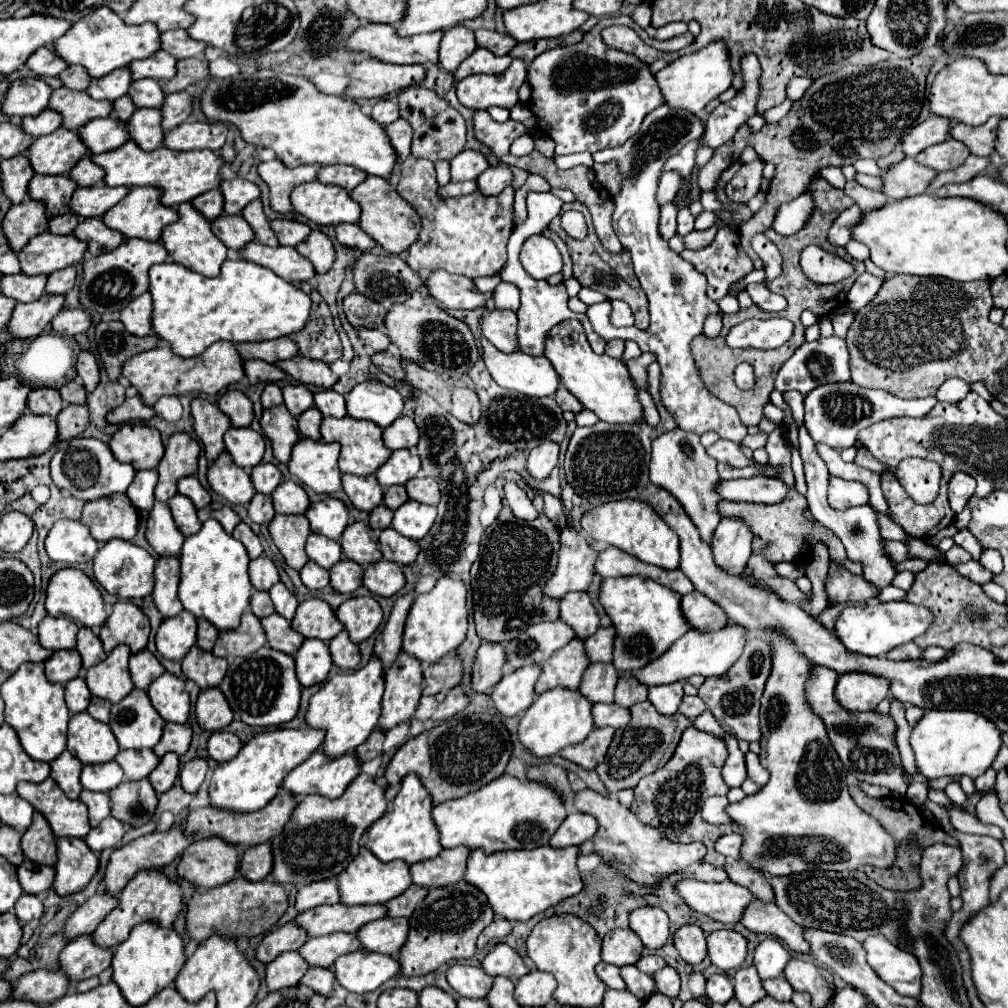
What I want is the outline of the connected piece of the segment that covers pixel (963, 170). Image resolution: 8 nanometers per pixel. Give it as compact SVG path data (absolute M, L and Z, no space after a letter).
M968 156L966 162L954 170L948 170L948 172L942 172L942 174L936 174L936 178L932 180L930 184L930 190L938 190L940 186L946 186L946 184L960 184L960 182L968 182L972 180L974 176L978 176L980 172L984 172L988 168L990 160L988 158L978 158L978 156Z

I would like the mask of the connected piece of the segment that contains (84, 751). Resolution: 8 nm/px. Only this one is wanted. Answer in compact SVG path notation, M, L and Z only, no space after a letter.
M88 712L74 714L68 724L68 750L82 764L102 764L120 752L110 726L94 720Z

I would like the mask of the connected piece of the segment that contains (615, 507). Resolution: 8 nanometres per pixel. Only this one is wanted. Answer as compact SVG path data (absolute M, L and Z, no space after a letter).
M618 500L618 502L608 502L588 510L582 516L582 528L588 534L592 534L592 538L602 540L610 546L616 546L622 552L636 556L642 562L660 566L664 570L676 570L680 564L678 536L664 524L662 518L658 518L658 524L656 524L656 518L658 516L654 508L650 508L650 504L644 504L640 500Z

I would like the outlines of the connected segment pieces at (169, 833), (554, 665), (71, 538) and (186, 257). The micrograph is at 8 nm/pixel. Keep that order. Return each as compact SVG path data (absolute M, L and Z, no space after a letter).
M170 828L166 832L152 832L152 834L146 834L134 842L128 842L126 846L118 848L112 852L110 856L110 862L106 866L106 872L104 872L104 886L106 886L106 892L108 894L118 894L122 892L122 888L128 884L128 880L134 878L136 872L140 870L160 870L164 868L166 864L170 864L178 854L184 852L184 848L190 844L192 840L188 836L184 836L182 828Z
M578 638L570 640L570 644L566 644L558 652L554 652L542 664L542 674L536 682L536 694L542 694L556 686L576 690L588 664L590 662L584 656L584 642Z
M62 518L46 536L46 554L54 562L92 562L98 552L98 542L80 520Z
M184 202L184 204L176 206L176 210L178 210L178 216L180 216L178 222L168 224L162 230L162 242L164 242L170 258L176 264L192 268L194 272L198 272L202 276L208 276L208 278L218 276L220 274L220 264L226 260L228 248L212 234L210 222L196 208L192 208L190 202Z

